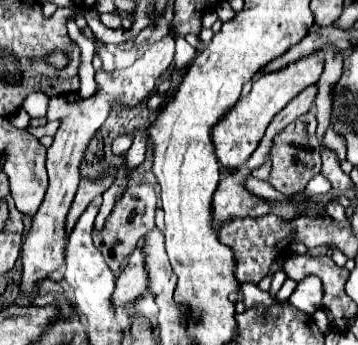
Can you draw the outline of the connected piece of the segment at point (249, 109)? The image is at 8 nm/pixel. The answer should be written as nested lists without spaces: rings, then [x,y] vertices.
[[[311,54],[291,62],[289,66],[277,72],[259,76],[251,92],[247,96],[241,96],[239,104],[235,104],[235,108],[231,108],[231,112],[227,112],[227,116],[223,116],[223,120],[219,120],[215,128],[211,128],[211,138],[219,162],[227,168],[239,168],[241,164],[245,164],[245,160],[249,160],[249,156],[259,146],[259,140],[263,138],[263,132],[267,130],[267,124],[275,118],[275,114],[283,110],[303,88],[315,84],[321,72],[323,72],[323,60],[319,58],[319,54]]]

